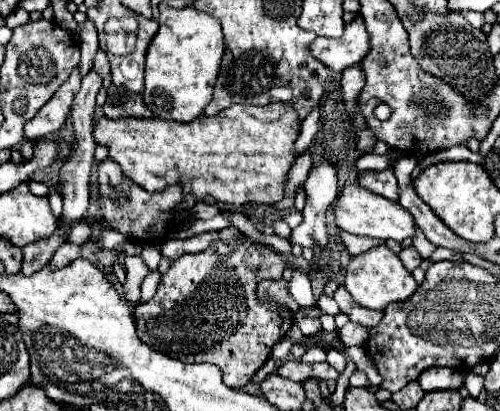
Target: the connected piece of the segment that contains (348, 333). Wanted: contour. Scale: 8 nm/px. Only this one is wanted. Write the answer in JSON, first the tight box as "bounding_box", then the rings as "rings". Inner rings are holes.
{"bounding_box":[341,322,369,346],"rings":[[[347,322],[341,330],[341,340],[345,346],[365,346],[367,338],[369,338],[369,328],[365,326],[357,326],[355,322]]]}

